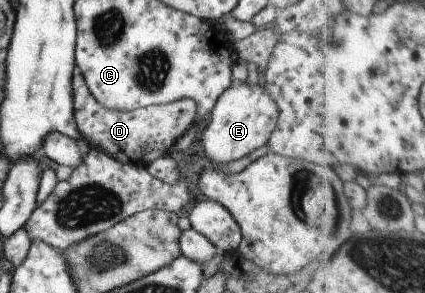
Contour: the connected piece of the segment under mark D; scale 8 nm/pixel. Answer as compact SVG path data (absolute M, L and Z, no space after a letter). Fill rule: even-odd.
M76 66L72 79L74 118L88 145L95 144L121 163L146 168L158 157L168 154L173 143L192 125L197 105L191 98L170 104L147 106L136 110L110 110L95 101L87 89L81 70Z

